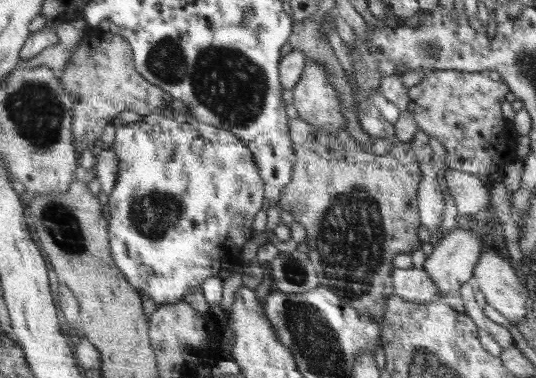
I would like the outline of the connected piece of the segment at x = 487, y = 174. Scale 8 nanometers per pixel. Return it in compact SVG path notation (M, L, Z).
M434 70L426 74L420 83L408 88L408 93L410 103L407 111L412 113L416 125L446 148L446 169L472 173L489 189L495 183L503 182L512 162L519 159L515 131L511 130L512 122L506 119L506 111L502 111L502 103L506 103L506 95L510 95L510 84L491 79L488 71L468 73Z

